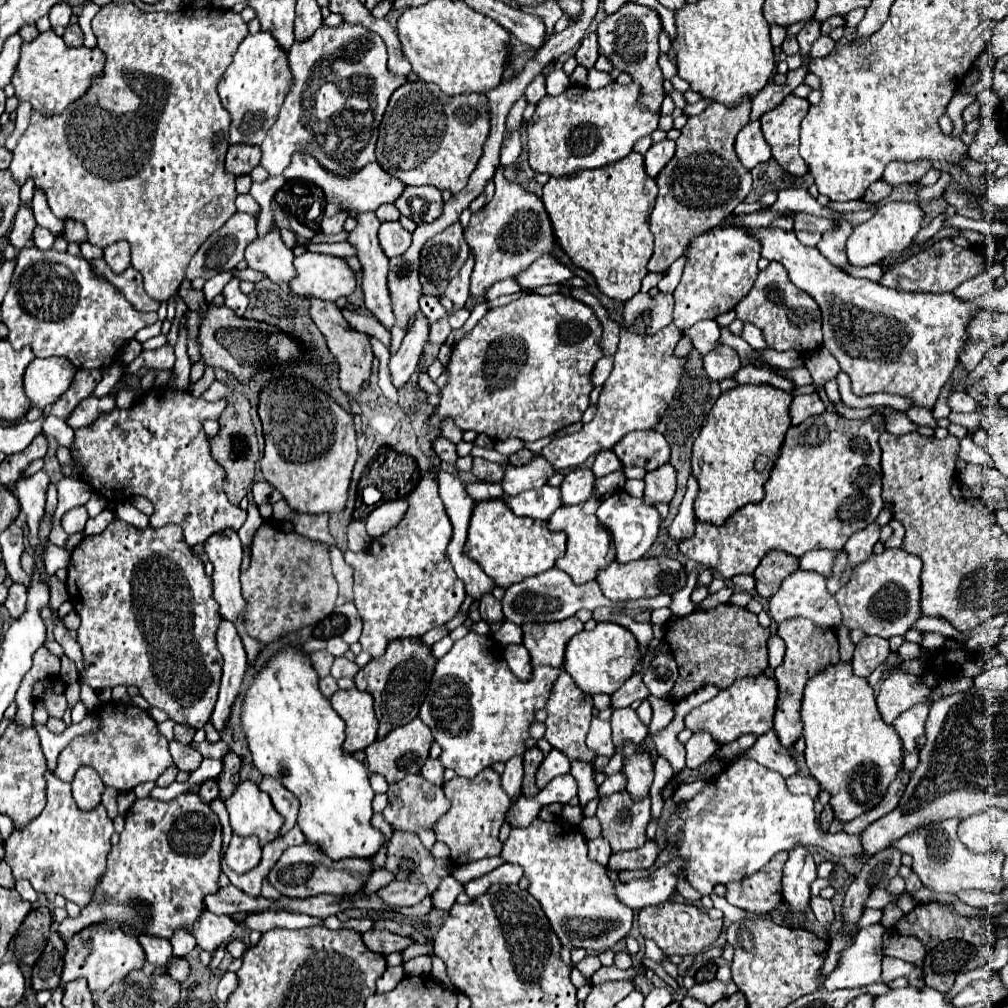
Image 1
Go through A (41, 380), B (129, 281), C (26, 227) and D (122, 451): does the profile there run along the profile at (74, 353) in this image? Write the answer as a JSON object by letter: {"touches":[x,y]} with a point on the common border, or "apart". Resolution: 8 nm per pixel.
{"A":{"touches":[59,356]},"B":{"touches":[118,290]},"C":{"touches":[25,245]},"D":"apart"}

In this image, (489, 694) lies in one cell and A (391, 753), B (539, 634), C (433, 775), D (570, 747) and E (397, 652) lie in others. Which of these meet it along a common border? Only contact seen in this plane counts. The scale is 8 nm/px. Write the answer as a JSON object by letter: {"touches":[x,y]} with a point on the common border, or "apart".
{"A":{"touches":[427,726]},"B":{"touches":[548,665]},"C":{"touches":[442,763]},"D":{"touches":[551,690]},"E":{"touches":[422,702]}}

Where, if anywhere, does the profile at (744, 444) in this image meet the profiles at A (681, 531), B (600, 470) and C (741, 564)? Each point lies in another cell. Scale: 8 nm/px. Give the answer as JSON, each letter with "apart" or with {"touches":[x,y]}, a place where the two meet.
{"A":{"touches":[694,498]},"B":"apart","C":{"touches":[763,489]}}

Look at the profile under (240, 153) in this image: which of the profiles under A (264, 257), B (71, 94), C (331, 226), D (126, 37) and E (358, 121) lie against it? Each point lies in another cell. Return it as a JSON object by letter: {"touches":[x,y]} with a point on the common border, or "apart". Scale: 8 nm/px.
{"A":"apart","B":"apart","C":"apart","D":{"touches":[224,164]},"E":{"touches":[260,154]}}

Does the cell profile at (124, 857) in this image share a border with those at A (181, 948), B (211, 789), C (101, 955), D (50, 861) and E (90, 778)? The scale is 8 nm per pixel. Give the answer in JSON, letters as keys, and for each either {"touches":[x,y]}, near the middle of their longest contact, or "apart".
{"A":{"touches":[177,929]},"B":{"touches":[202,798]},"C":{"touches":[103,921]},"D":{"touches":[100,878]},"E":"apart"}

